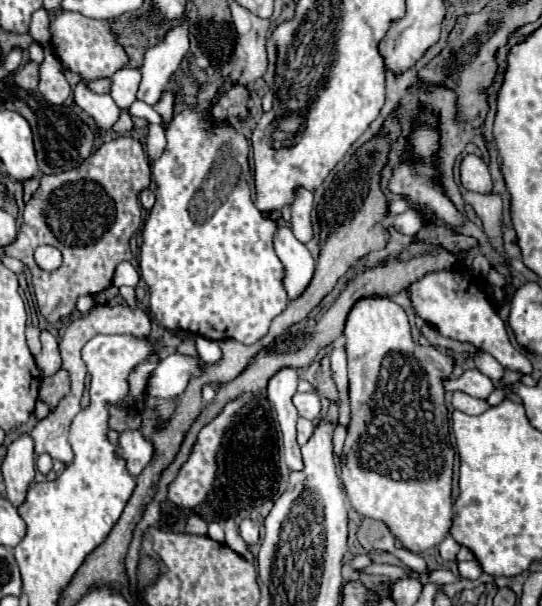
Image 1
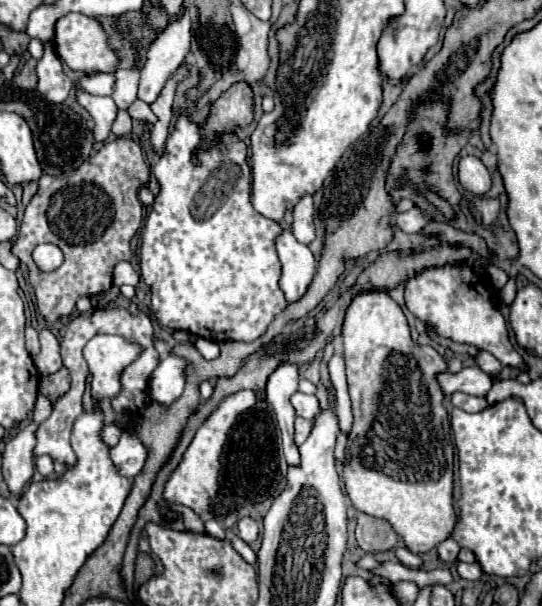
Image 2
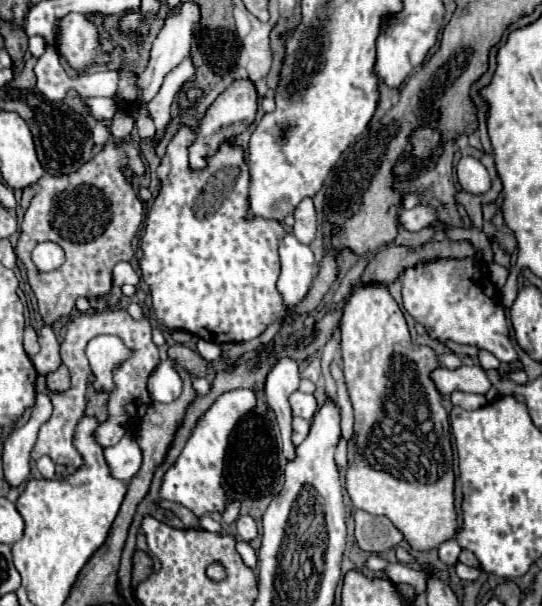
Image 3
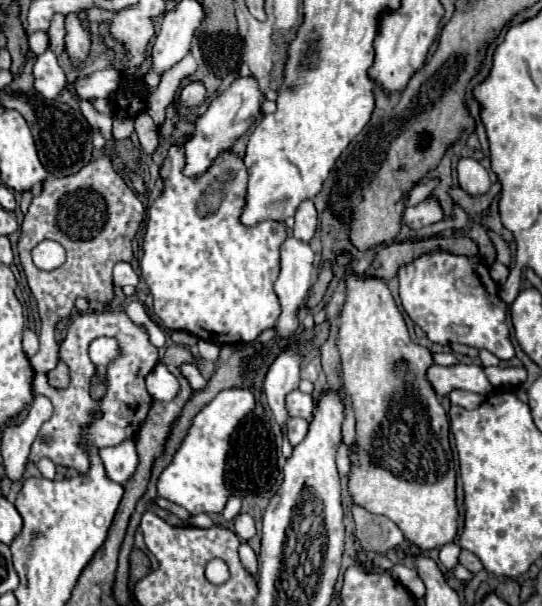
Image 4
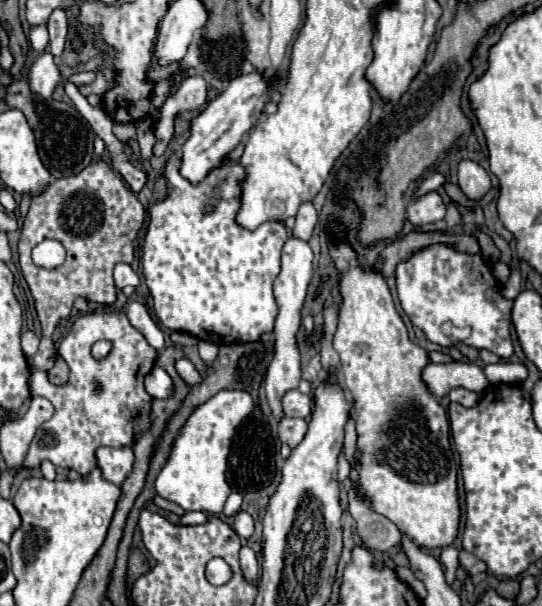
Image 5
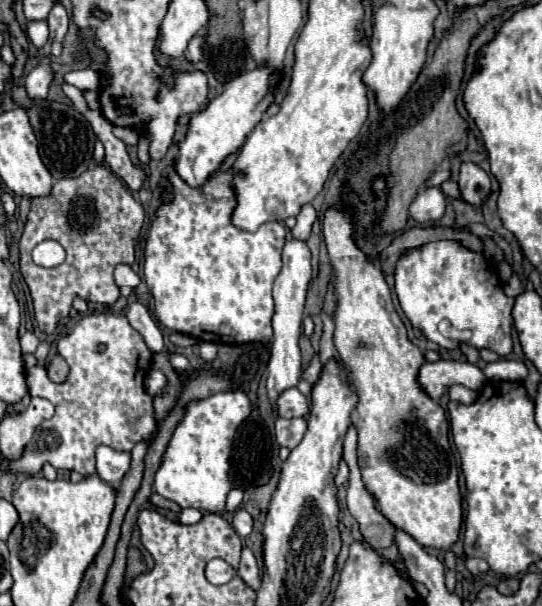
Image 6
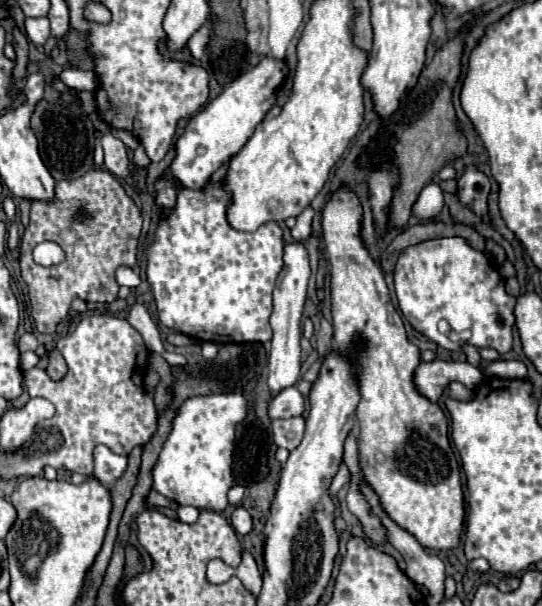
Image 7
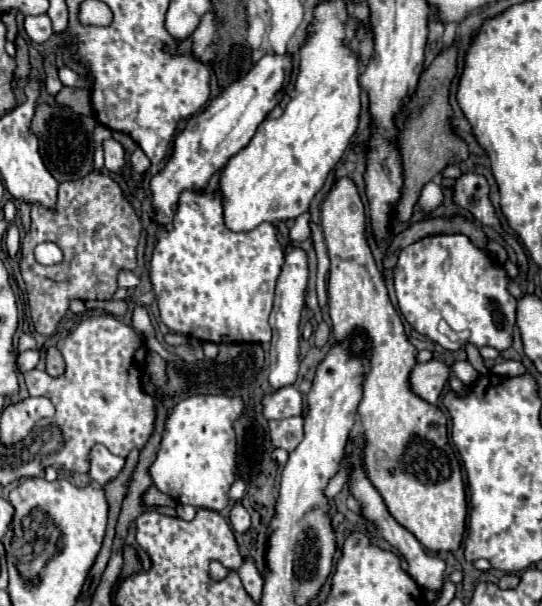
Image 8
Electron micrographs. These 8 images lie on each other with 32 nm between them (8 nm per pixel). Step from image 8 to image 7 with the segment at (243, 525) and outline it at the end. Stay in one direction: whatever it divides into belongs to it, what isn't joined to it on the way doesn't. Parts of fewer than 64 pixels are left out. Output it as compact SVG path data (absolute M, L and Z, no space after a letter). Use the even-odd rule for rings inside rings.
M236 506L234 512L232 512L232 528L238 532L238 534L248 534L250 528L252 528L252 518L250 514L242 508L242 506Z

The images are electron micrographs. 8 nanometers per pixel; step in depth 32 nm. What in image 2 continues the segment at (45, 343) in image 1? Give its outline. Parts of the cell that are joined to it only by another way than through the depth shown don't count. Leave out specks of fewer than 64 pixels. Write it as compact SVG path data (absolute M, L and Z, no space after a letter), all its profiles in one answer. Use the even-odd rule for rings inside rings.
M44 328L40 332L40 344L42 344L42 350L40 350L40 354L34 356L34 364L36 364L36 368L38 368L38 372L42 376L54 374L62 366L60 344L58 344L56 336L48 328Z

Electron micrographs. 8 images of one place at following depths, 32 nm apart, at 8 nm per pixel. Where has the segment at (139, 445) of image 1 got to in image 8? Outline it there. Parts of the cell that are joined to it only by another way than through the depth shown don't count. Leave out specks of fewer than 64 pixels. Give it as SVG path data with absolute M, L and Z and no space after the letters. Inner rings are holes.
M96 444L90 450L88 478L90 478L90 482L104 486L106 482L110 482L120 472L122 466L124 466L124 458L114 456L114 454L108 452L108 448L104 448L102 444Z

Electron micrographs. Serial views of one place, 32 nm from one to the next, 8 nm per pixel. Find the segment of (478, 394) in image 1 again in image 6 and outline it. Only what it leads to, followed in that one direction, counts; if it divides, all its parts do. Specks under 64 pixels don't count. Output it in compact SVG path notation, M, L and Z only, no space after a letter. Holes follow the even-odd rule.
M424 362L418 372L418 384L432 400L438 400L444 394L444 390L448 390L452 384L462 384L470 390L480 390L484 382L484 372L470 362Z

